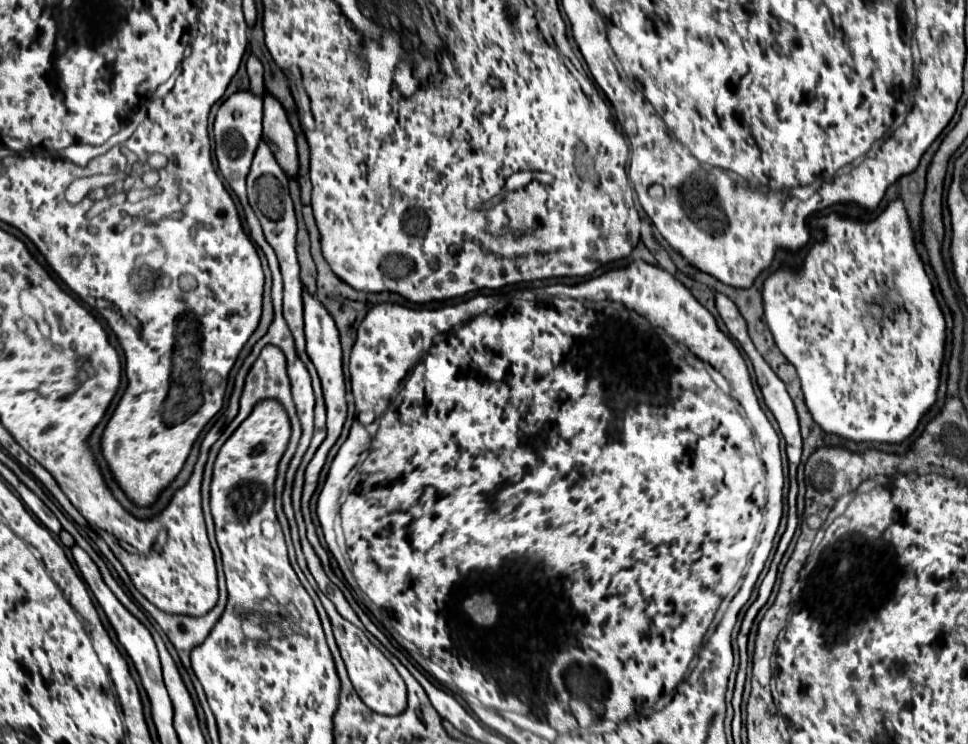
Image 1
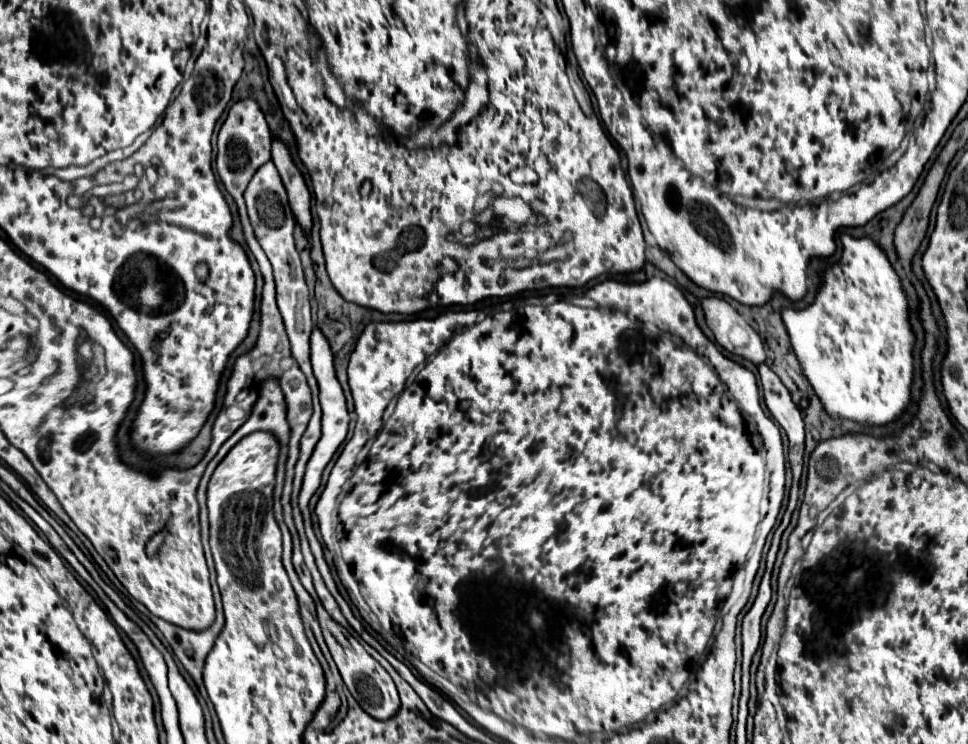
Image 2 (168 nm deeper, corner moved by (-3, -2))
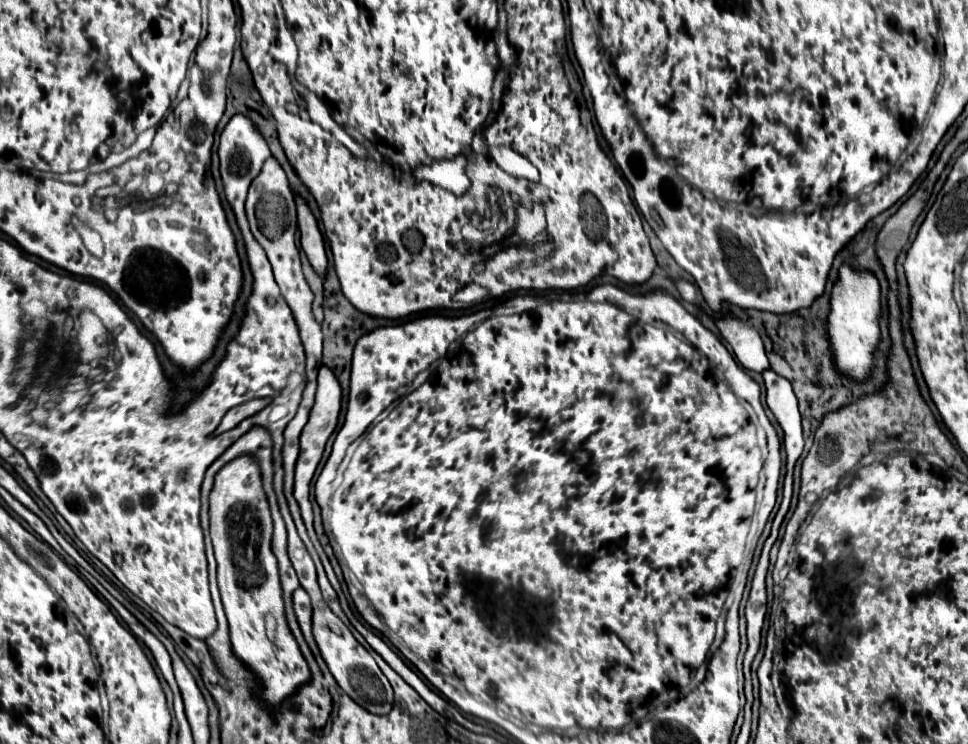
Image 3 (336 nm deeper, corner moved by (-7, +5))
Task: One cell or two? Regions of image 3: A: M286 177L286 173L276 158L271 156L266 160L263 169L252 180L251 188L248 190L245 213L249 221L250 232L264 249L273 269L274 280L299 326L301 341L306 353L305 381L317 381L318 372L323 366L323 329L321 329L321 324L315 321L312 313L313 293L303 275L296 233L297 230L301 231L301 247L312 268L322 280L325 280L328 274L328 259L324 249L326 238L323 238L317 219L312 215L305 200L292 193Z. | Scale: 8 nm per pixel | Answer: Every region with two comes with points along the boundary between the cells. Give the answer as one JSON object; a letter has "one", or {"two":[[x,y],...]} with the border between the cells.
{"A":{"two":[[296,195],[294,197],[294,204],[296,206],[296,224],[299,229]]}}

